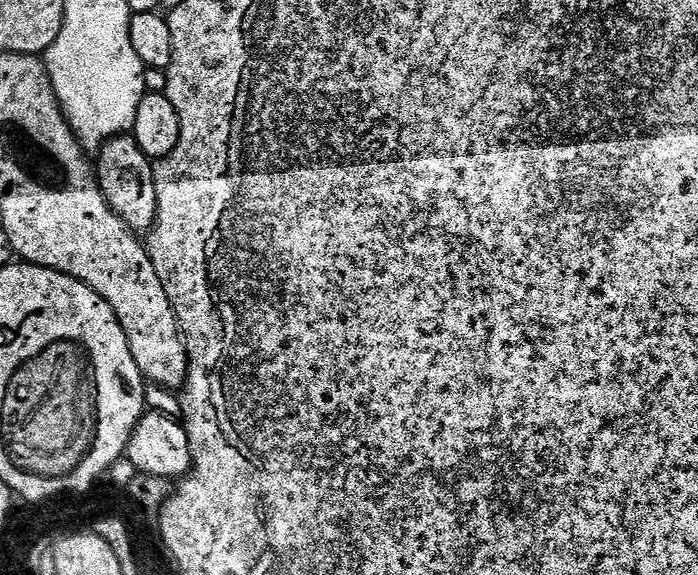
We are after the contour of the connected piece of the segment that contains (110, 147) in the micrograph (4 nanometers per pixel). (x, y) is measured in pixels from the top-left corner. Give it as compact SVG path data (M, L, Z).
M125 134L108 140L99 149L98 179L100 189L108 204L126 222L126 226L137 234L147 233L156 227L158 214L158 190L156 189L156 170L131 135Z

